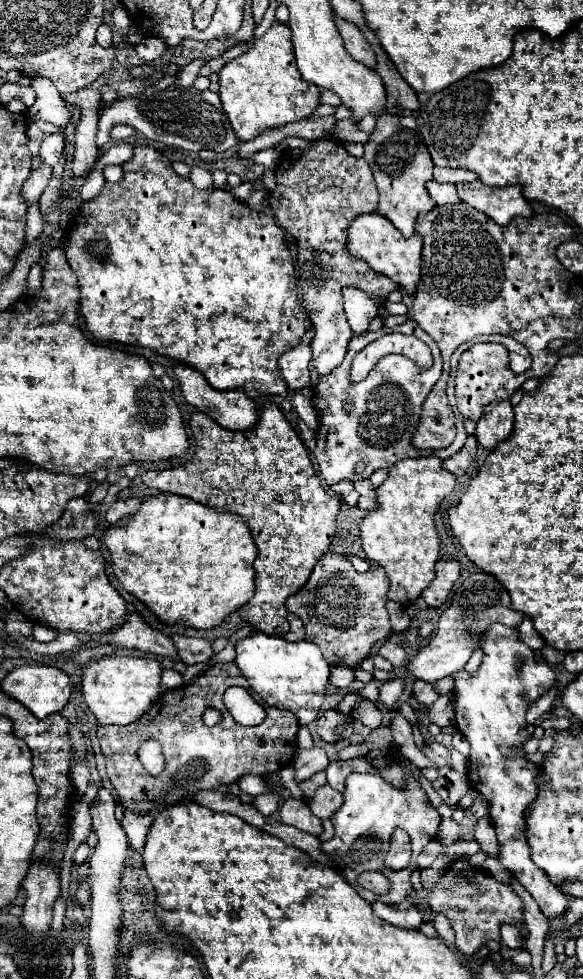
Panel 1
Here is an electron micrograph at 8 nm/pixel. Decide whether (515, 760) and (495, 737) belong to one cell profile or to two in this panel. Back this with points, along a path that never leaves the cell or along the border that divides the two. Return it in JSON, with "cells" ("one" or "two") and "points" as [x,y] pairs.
{"cells":"one","points":[[504,748]]}

